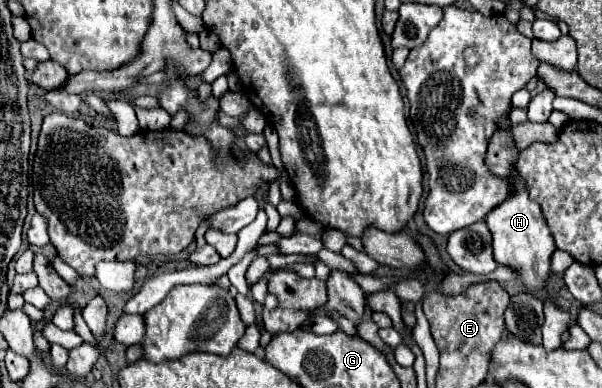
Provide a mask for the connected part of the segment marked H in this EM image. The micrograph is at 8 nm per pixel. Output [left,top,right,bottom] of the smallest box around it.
[485,172,555,292]

